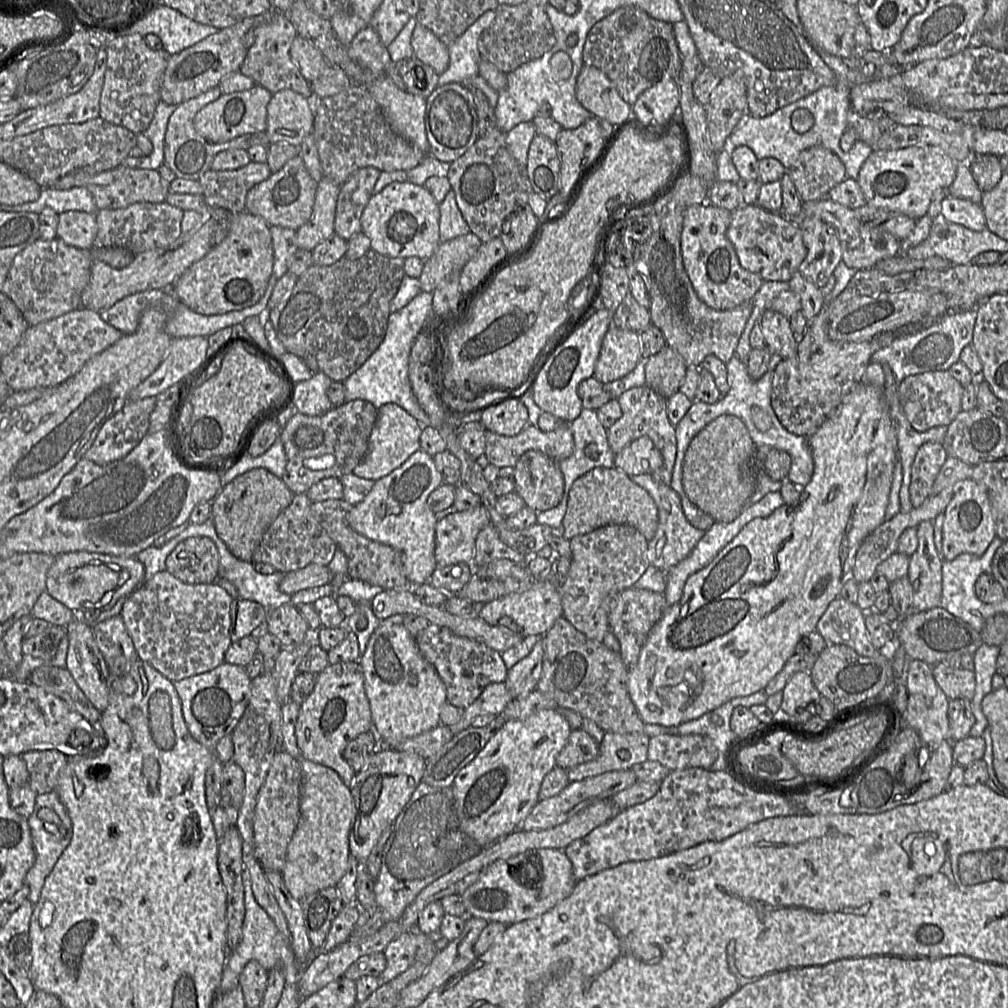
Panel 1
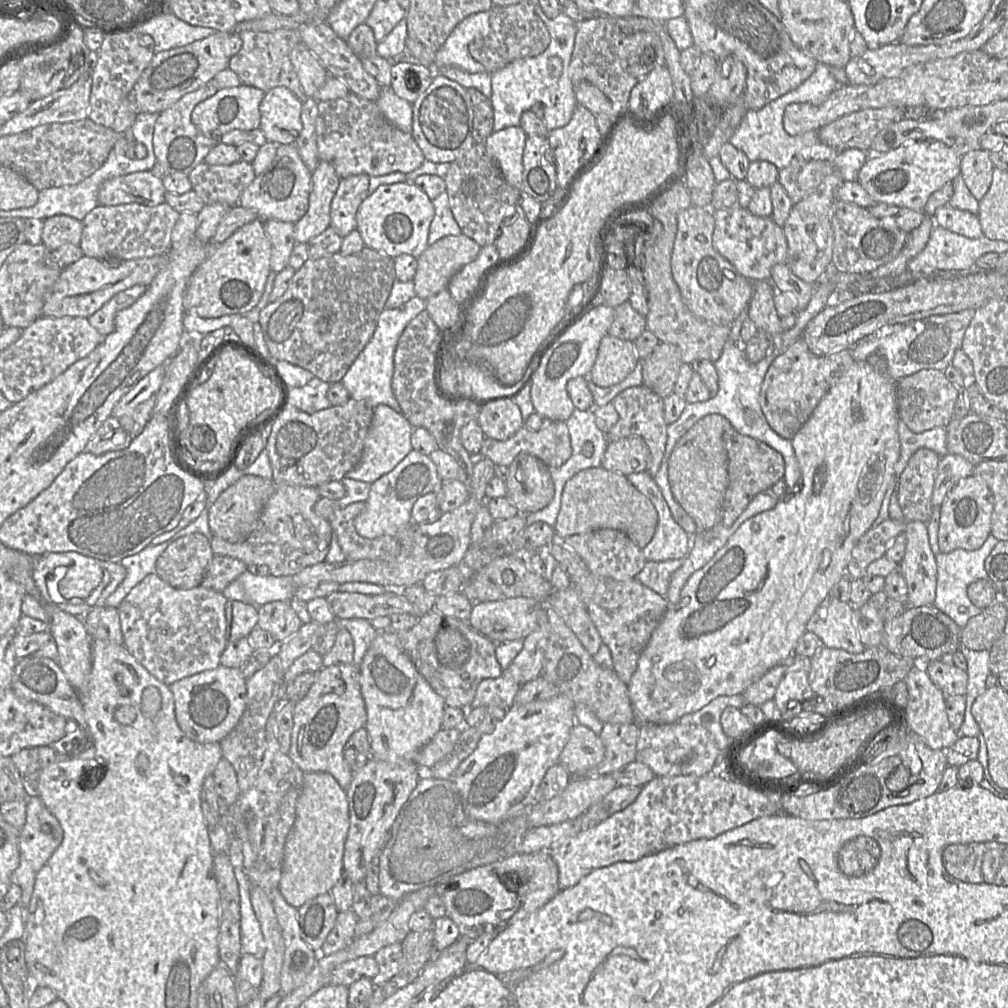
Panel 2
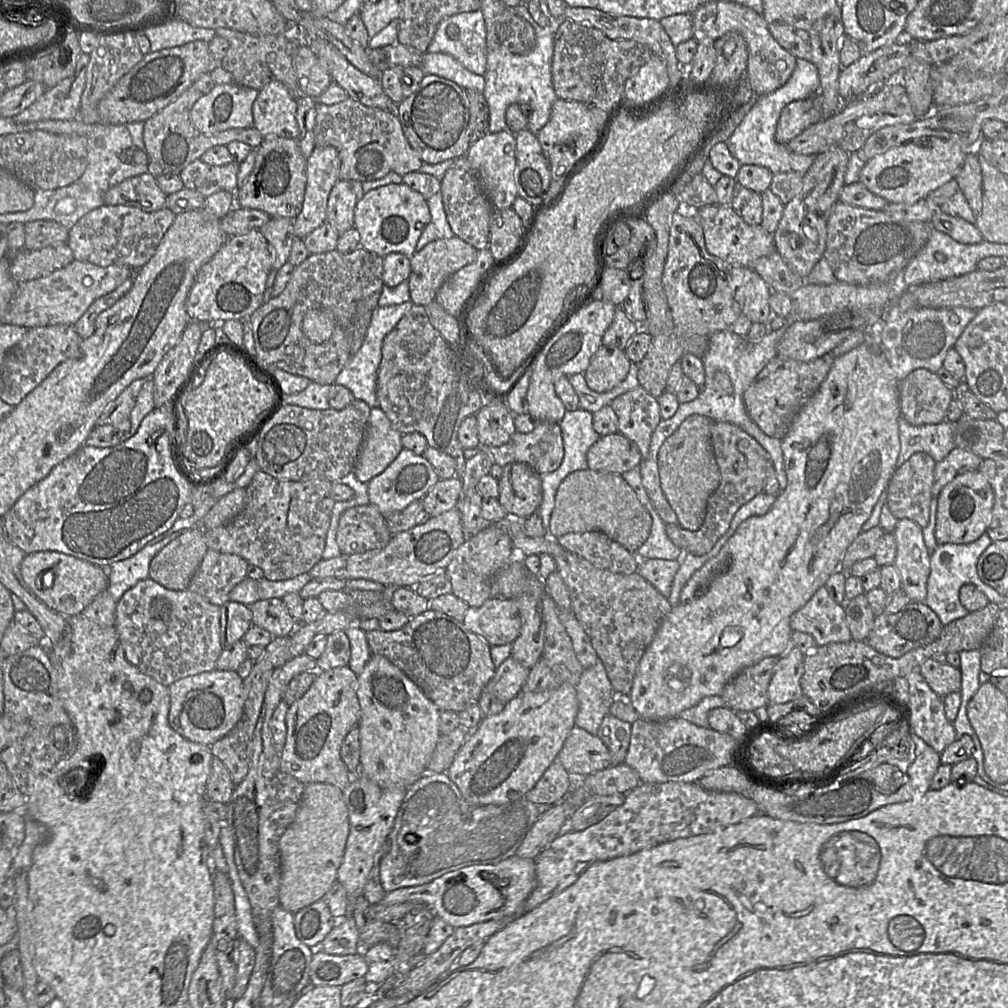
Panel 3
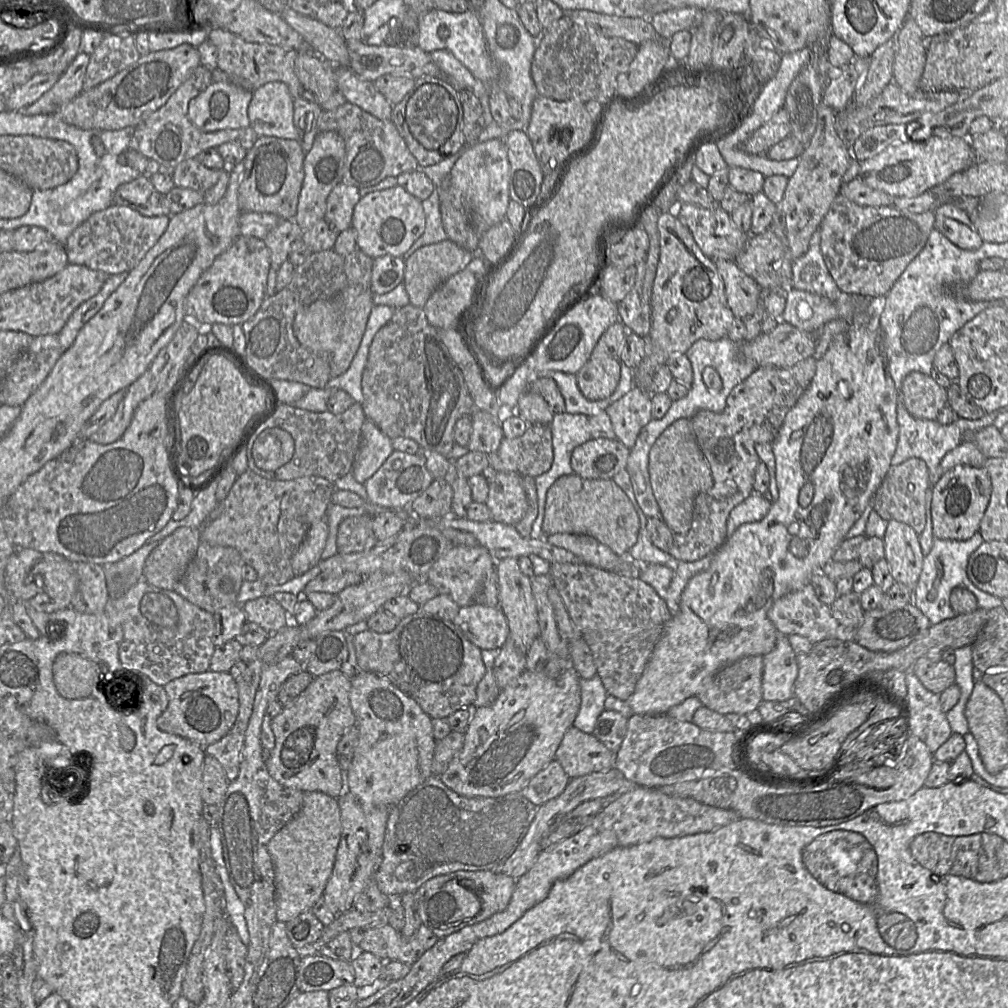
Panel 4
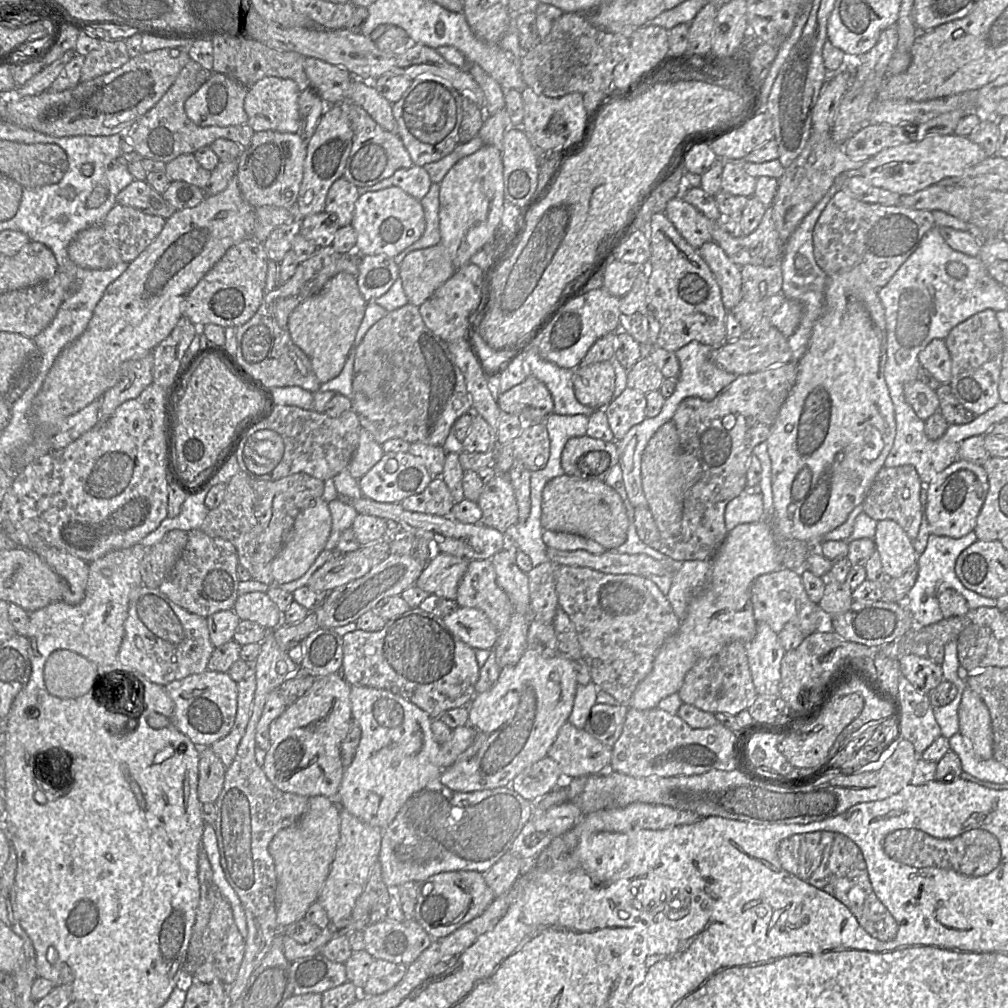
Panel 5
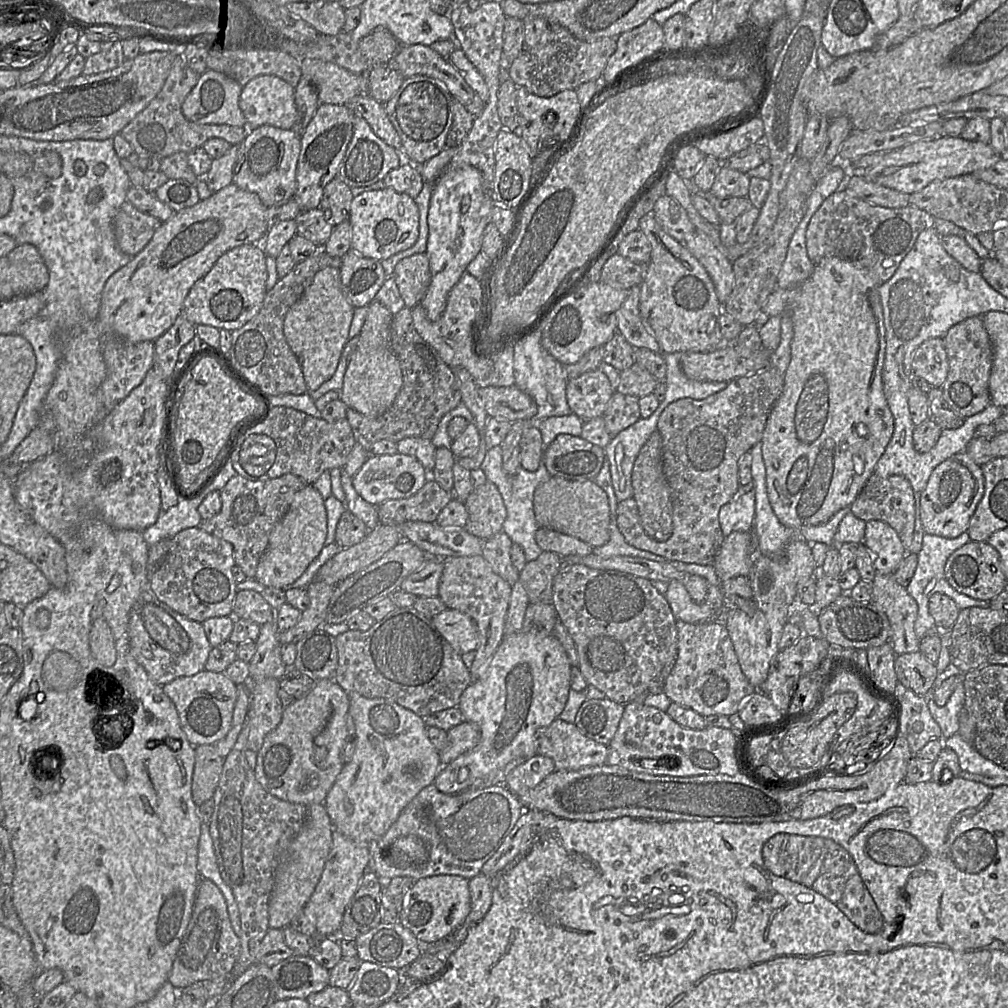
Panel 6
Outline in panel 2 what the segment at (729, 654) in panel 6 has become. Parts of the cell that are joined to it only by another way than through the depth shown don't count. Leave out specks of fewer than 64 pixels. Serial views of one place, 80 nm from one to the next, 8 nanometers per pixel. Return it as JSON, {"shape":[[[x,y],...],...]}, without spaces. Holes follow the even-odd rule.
{"shape":[[[794,653],[782,663],[774,666],[762,677],[751,684],[741,695],[745,698],[747,704],[760,707],[775,696],[776,689],[788,672],[788,668],[794,663]]]}

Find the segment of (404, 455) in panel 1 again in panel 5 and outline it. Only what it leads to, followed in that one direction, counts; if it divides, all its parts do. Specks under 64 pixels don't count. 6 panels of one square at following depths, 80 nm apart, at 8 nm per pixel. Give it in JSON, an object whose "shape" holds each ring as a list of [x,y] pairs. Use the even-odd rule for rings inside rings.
{"shape":[[[361,429],[357,448],[347,467],[352,478],[359,480],[363,477],[384,455],[384,451],[372,435]]]}

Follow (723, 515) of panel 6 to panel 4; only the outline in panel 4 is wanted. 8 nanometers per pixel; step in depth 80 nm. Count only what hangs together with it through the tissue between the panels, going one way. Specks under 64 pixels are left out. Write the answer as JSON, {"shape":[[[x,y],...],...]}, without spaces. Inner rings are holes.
{"shape":[[[753,492],[743,502],[734,507],[727,519],[726,539],[744,523],[762,520],[772,505],[772,501],[760,493]]]}

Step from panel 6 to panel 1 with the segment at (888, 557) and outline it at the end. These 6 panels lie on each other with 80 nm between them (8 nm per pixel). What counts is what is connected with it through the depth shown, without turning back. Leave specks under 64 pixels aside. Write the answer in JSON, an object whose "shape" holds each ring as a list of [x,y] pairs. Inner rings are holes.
{"shape":[[[925,520],[917,525],[918,547],[910,556],[907,578],[912,586],[912,611],[922,612],[940,607],[942,597],[943,552],[939,555],[934,543],[934,524]]]}

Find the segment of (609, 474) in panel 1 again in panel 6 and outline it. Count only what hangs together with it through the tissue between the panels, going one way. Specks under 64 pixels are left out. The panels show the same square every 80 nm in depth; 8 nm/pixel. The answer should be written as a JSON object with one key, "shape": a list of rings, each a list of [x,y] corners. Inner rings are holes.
{"shape":[[[550,477],[535,490],[533,509],[540,528],[550,528],[573,536],[592,547],[600,547],[610,539],[611,507],[606,492],[594,480]]]}

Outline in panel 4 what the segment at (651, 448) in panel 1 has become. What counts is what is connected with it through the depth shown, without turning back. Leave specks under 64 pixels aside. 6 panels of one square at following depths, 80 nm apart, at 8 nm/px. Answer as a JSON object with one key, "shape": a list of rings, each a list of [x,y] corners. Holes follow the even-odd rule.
{"shape":[[[591,438],[571,454],[572,474],[586,479],[612,479],[625,469],[630,454],[618,439]]]}

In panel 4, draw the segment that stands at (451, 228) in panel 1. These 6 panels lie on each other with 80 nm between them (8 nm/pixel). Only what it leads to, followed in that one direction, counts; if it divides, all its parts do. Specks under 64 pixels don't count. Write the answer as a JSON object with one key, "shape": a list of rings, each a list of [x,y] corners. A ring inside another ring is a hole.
{"shape":[[[438,187],[433,190],[428,198],[422,201],[422,205],[426,217],[424,232],[402,256],[403,258],[407,258],[422,246],[437,243],[448,238],[442,222]]]}

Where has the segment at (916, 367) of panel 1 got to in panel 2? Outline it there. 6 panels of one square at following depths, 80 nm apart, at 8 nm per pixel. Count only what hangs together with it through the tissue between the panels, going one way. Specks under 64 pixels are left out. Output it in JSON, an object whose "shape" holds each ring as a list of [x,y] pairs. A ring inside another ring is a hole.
{"shape":[[[968,309],[945,315],[934,315],[903,324],[896,333],[887,336],[873,335],[851,347],[856,361],[865,361],[878,351],[887,359],[887,374],[897,382],[923,369],[944,371],[951,365],[955,351],[961,347],[965,332],[974,316],[975,310]]]}

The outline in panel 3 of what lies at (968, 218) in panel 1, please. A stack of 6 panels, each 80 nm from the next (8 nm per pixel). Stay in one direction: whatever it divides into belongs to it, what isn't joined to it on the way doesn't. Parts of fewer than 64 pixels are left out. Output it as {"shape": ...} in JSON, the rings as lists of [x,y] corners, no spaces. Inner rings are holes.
{"shape":[[[935,209],[931,224],[933,228],[946,233],[962,244],[978,244],[984,239],[975,224],[963,218],[948,215],[940,209]]]}

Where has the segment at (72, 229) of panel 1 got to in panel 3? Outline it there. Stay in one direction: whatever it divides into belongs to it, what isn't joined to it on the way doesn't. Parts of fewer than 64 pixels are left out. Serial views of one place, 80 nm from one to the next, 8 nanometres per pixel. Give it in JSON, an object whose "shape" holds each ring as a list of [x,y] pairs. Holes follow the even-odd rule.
{"shape":[[[38,220],[25,224],[24,249],[37,250],[44,247],[67,243],[69,230],[51,220]]]}

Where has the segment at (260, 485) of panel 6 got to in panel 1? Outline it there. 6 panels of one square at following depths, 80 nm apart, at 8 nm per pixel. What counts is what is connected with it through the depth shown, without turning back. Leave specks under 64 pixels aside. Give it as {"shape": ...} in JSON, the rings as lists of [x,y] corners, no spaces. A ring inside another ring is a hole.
{"shape":[[[306,493],[294,495],[291,504],[277,516],[263,534],[251,562],[271,564],[276,571],[283,574],[302,569],[309,564],[328,566],[337,545],[313,516],[311,504]]]}

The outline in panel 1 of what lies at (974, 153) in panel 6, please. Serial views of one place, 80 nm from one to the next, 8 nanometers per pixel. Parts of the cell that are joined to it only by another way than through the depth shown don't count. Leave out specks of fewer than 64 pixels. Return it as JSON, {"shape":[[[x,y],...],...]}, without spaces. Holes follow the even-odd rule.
{"shape":[[[932,145],[910,146],[896,150],[875,149],[862,165],[857,181],[867,204],[905,214],[915,220],[927,215],[933,195],[950,187],[957,162]]]}

